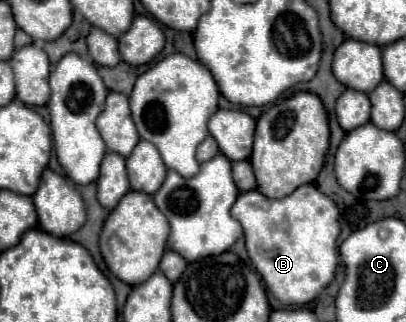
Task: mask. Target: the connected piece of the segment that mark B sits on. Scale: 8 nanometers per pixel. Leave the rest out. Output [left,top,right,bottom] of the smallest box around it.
[232,183,340,305]

